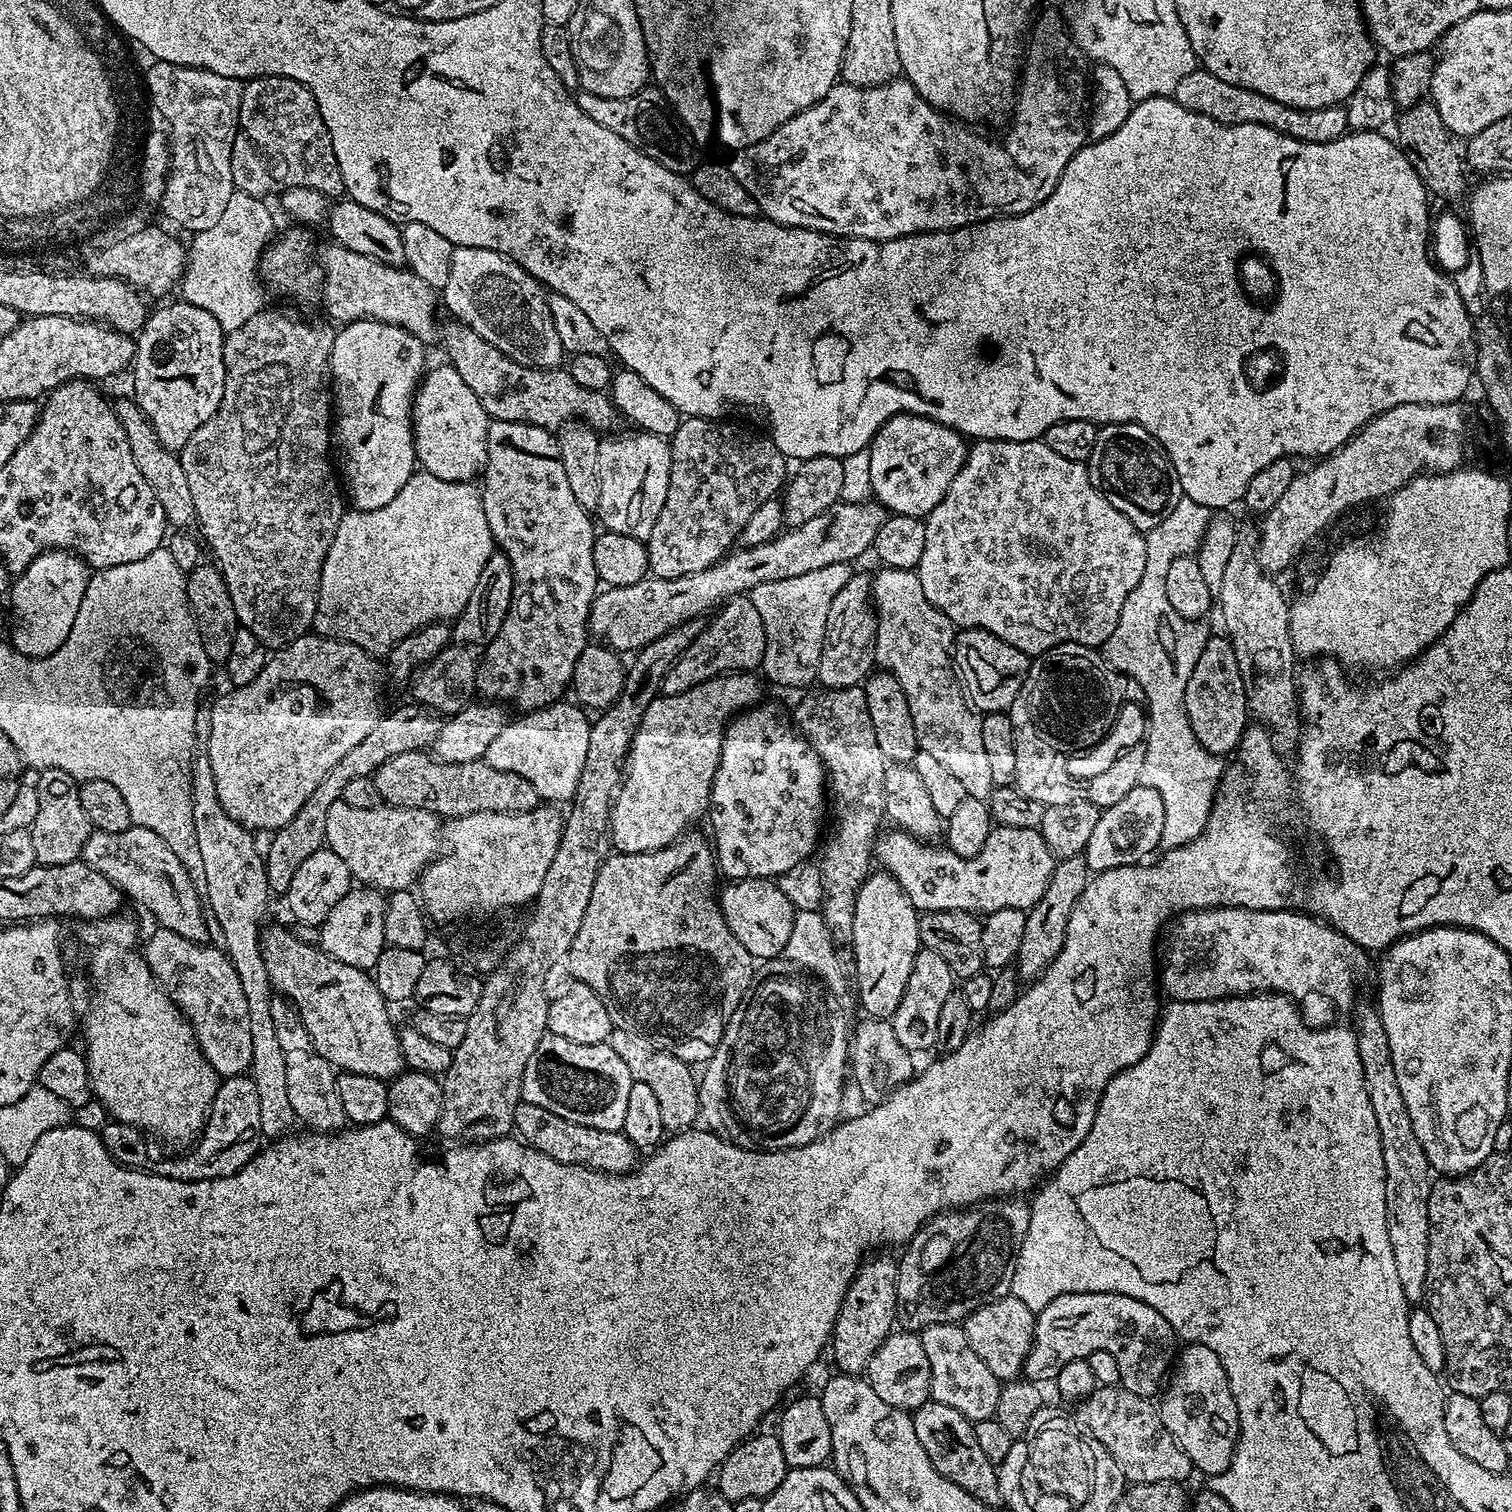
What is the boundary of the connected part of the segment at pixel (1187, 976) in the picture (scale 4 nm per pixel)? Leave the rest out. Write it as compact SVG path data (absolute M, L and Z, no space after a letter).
M1209 908L1183 913L1178 920L1181 930L1212 932L1212 945L1208 948L1207 942L1196 936L1170 937L1168 953L1162 956L1163 991L1165 988L1169 997L1186 1002L1278 992L1292 997L1309 1024L1327 1025L1332 1000L1355 998L1356 967L1365 953L1331 924L1303 910L1292 911Z

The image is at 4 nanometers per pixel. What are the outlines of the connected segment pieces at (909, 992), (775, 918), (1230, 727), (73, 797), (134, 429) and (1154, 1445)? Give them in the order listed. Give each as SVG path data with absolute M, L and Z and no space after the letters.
M921 947L914 958L914 970L910 970L910 978L906 982L906 990L902 994L902 1002L898 1002L898 1010L890 1017L894 1026L894 1035L898 1042L906 1046L913 1054L931 1049L934 1045L934 1034L938 1027L938 1014L946 1003L946 998L954 991L954 977L950 966L934 950Z
M749 878L725 885L725 888L723 885L719 889L718 899L734 938L738 938L738 942L742 942L757 961L772 960L776 955L779 957L786 942L790 942L791 924L797 913L790 898L782 894L779 883L772 878Z
M1209 635L1205 639L1202 654L1198 654L1198 662L1194 662L1190 682L1186 682L1184 701L1190 730L1194 730L1194 738L1208 753L1224 758L1227 752L1235 753L1239 749L1240 739L1250 727L1250 713L1242 671L1235 657L1234 646L1226 635Z
M46 768L34 780L38 790L38 815L31 826L34 838L34 858L37 864L46 866L62 866L66 862L81 859L87 838L94 831L90 818L86 818L86 810L82 810L80 784L66 770Z
M135 399L115 401L116 416L126 430L126 438L130 442L130 454L134 454L134 462L138 462L138 470L150 490L158 498L162 506L162 514L168 519L169 525L176 530L192 530L197 527L198 521L194 510L194 497L190 495L190 481L186 478L186 470L182 470L179 455L170 451L158 438L154 426L146 418L144 411L137 406Z
M1098 1386L1075 1405L1074 1419L1118 1462L1118 1470L1122 1470L1128 1484L1187 1481L1187 1476L1194 1472L1190 1458L1180 1449L1170 1430L1166 1430L1159 1407L1152 1403L1149 1397L1130 1394L1130 1390L1122 1386Z

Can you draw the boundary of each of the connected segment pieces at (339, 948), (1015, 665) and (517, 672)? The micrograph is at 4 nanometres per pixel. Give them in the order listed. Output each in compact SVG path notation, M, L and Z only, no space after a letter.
M356 886L342 898L339 908L326 914L323 924L319 925L322 934L321 950L346 962L346 966L371 970L376 967L378 954L385 948L384 927L386 910L384 909L385 893L367 886Z
M965 628L954 636L954 667L973 705L984 714L1004 714L1011 708L1028 673L1028 653L981 628Z
M492 420L488 426L488 465L484 467L482 473L482 481L484 480L484 488L482 487L482 499L484 501L484 513L486 514L486 522L490 526L490 534L492 535L492 543L499 551L506 554L506 558L510 558L510 566L512 567L512 573L514 574L514 586L512 587L512 605L510 610L506 614L506 622L502 622L502 626L498 630L498 634L494 639L487 641L486 647L483 649L482 655L476 666L476 691L485 701L499 702L501 705L509 706L513 704L514 707L520 708L521 713L535 712L538 708L546 708L550 704L555 704L561 699L560 696L571 685L572 675L574 674L574 666L578 661L578 656L582 654L584 647L590 643L590 629L589 629L589 616L592 612L592 602L598 593L598 577L596 574L596 567L594 566L594 542L598 535L597 529L592 529L592 520L590 517L589 509L583 508L578 502L578 498L574 498L573 491L570 490L570 481L566 478L566 469L562 466L562 458L560 457L560 445L557 437L553 435L547 428L539 428L538 426L530 426L529 424L523 424L522 422L506 422L505 420Z

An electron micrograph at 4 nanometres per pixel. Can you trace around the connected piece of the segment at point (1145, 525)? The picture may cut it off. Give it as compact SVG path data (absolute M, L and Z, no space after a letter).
M1137 424L1103 425L1097 431L1094 454L1090 454L1086 467L1090 482L1104 495L1106 502L1110 502L1110 506L1114 506L1114 510L1118 510L1118 514L1126 514L1126 518L1130 518L1133 526L1143 533L1158 526L1174 509L1182 495L1180 483L1173 473L1168 455L1160 448L1158 441L1146 429Z

